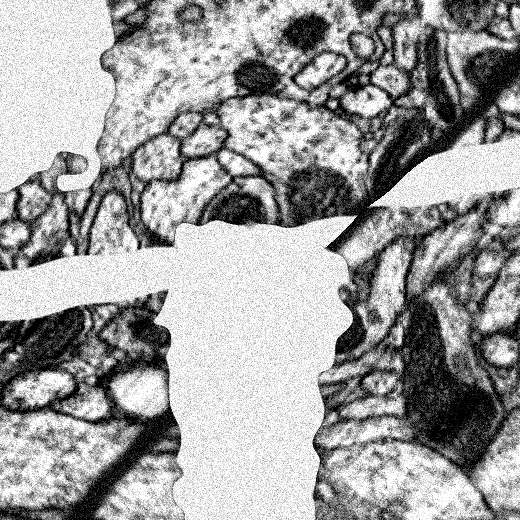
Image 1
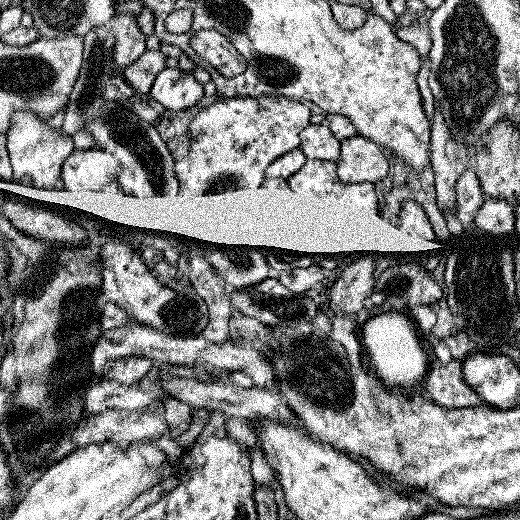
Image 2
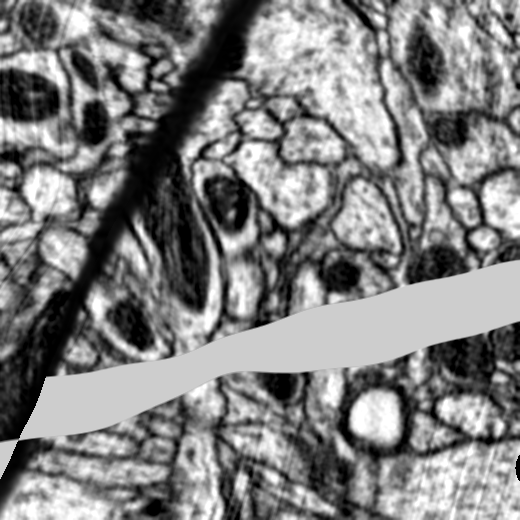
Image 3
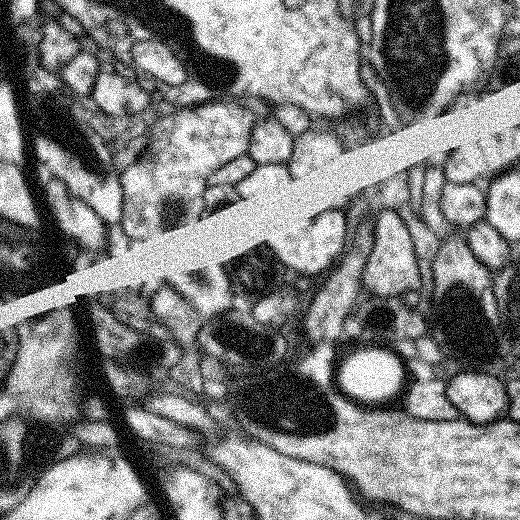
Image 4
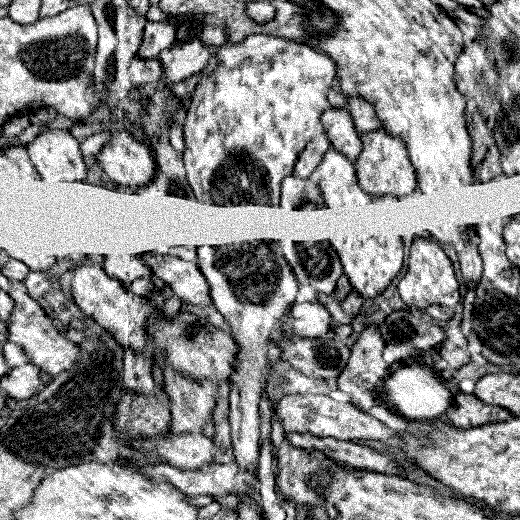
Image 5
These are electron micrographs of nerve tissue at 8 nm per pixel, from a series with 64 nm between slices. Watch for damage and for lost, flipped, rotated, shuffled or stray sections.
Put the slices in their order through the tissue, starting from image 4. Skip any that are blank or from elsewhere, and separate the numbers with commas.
4, 2, 1, 3, 5

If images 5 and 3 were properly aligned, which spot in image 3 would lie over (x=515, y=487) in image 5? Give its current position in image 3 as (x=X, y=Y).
(x=474, y=516)

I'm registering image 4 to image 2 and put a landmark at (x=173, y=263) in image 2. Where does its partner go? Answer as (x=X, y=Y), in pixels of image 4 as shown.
(x=134, y=300)

